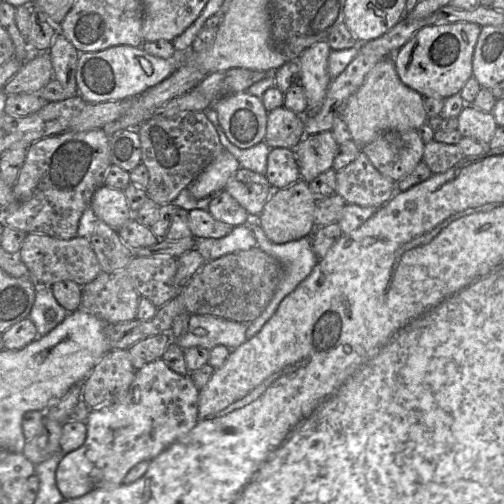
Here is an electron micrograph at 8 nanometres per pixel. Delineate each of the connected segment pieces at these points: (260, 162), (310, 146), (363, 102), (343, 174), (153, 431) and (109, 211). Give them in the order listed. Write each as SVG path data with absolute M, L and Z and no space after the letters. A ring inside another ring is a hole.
M207 108L203 111L208 118L208 120L215 127L220 143L223 148L229 151L234 157L238 160L240 164L240 168L249 169L258 174L265 175L267 170L267 158L270 152L270 147L265 143L265 141L261 141L255 146L247 149L242 149L234 144L232 144L229 139L226 137L224 131L222 130L218 118L217 113L214 108Z
M331 131L306 135L294 149L301 180L308 183L330 170L338 146Z
M393 57L379 61L368 73L360 88L349 98L342 112L351 139L361 149L386 131L418 130L428 121L424 97L407 87L399 78Z
M360 152L358 156L343 169L336 172L336 194L341 196L346 204L378 209L387 203L396 192L396 183L383 176Z
M162 359L136 370L129 400L91 409L85 421L84 443L61 456L56 485L64 499L121 485L132 467L141 461L153 460L187 435L198 419L199 391L191 376L174 372Z
M105 185L94 193L90 208L95 213L97 219L102 220L116 231L133 217L124 191Z

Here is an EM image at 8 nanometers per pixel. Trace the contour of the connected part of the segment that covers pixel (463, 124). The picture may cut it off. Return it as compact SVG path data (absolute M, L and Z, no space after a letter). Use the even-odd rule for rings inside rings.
M471 105L465 106L457 117L457 120L457 130L462 137L475 139L487 145L498 127L490 112L481 111Z

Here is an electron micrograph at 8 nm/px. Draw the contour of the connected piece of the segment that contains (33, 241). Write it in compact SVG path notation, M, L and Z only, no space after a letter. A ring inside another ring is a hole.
M27 233L19 255L37 286L52 286L65 280L83 286L102 272L90 241L79 236L63 240L46 234Z

